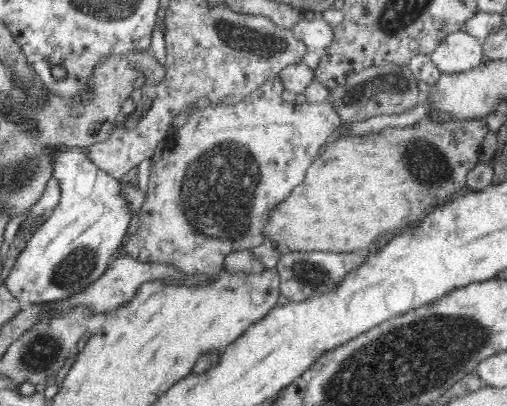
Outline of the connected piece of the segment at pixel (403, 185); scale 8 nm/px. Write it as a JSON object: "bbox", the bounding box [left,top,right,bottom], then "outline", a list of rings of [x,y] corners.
{"bbox":[262,118,488,250],"outline":[[[423,118],[411,128],[389,127],[369,137],[353,137],[347,132],[324,145],[325,149],[319,157],[315,157],[302,183],[269,213],[262,233],[282,250],[364,250],[363,247],[373,243],[381,233],[409,227],[413,219],[421,219],[431,207],[442,206],[441,203],[449,202],[455,195],[464,192],[466,175],[479,163],[480,143],[488,131],[486,119],[434,123],[432,119]]]}

